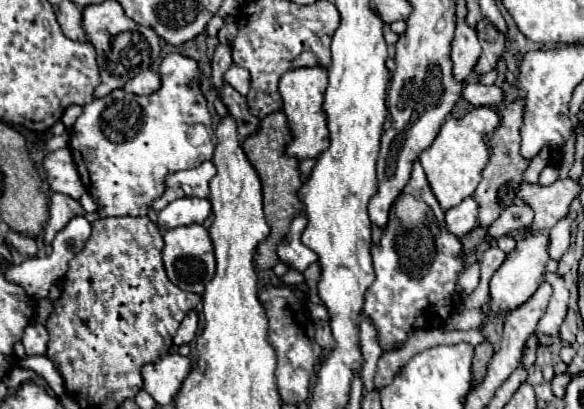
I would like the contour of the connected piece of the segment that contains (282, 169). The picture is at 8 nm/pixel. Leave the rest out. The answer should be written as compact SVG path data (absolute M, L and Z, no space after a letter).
M282 110L272 112L270 116L266 116L262 120L262 130L258 130L256 136L250 136L242 146L244 152L248 156L248 160L252 162L252 166L256 168L260 180L262 180L262 192L264 192L264 214L266 214L266 222L270 226L270 234L264 242L260 242L258 246L258 254L256 254L256 264L262 270L270 270L274 268L280 260L276 254L276 246L280 244L280 240L286 236L292 218L304 210L304 204L298 198L298 190L302 188L302 174L300 174L300 162L294 160L294 156L286 156L286 144L290 144L290 128L288 128L288 120L286 114Z

